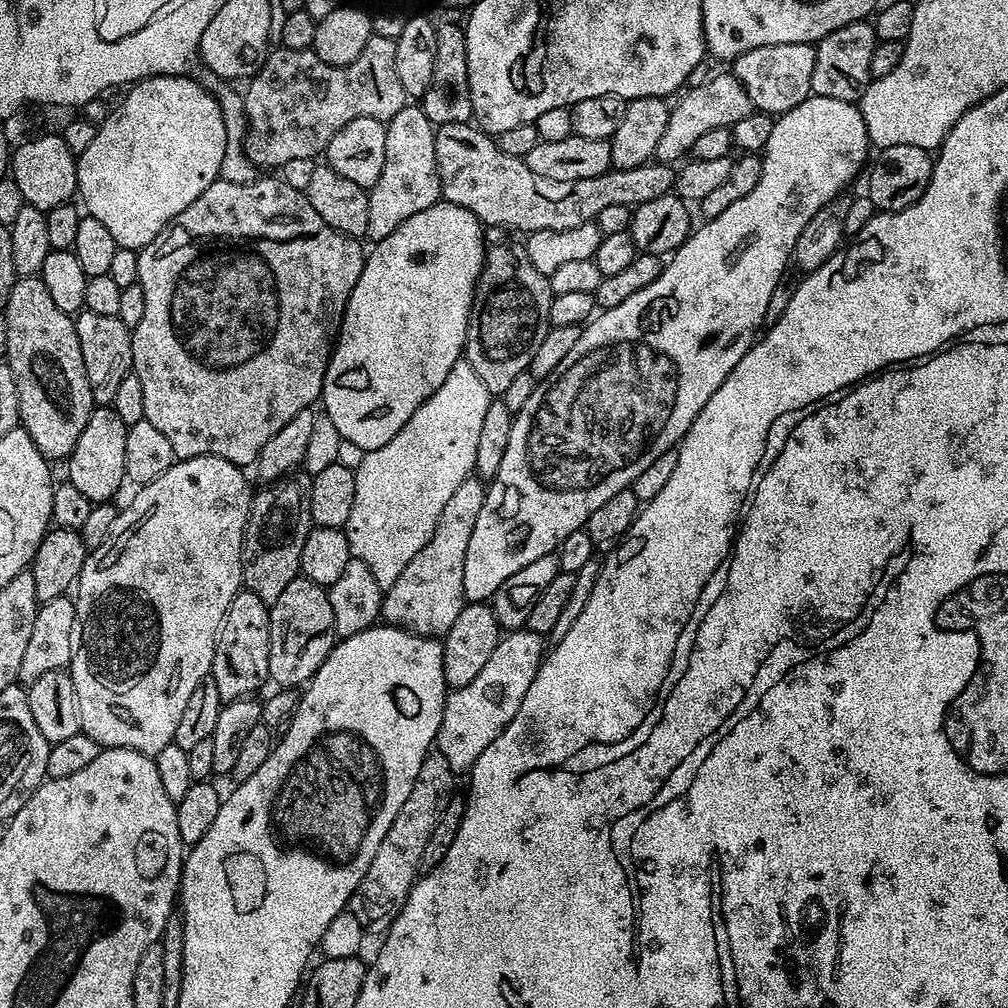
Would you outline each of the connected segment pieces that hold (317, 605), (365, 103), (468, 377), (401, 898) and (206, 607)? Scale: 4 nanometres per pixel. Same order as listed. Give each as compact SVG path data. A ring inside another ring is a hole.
M295 576L282 595L268 610L268 645L270 666L268 680L280 688L299 689L326 662L330 650L338 643L334 630L334 610L330 610L328 589L323 584ZM300 684L300 685L299 685Z
M373 35L366 42L366 50L346 66L330 66L324 62L324 114L246 114L248 133L244 139L244 149L257 169L274 168L280 170L286 162L294 158L316 158L328 147L331 139L354 118L374 118L390 121L398 110L406 107L406 97L402 90L399 67L397 65L397 41L390 37Z
M462 358L450 370L446 382L430 394L414 410L410 422L386 442L386 446L378 446L378 450L370 450L359 458L360 465L355 465L356 485L354 486L354 507L350 509L350 518L343 526L346 538L350 542L353 560L366 562L370 566L370 574L374 574L378 586L388 589L394 586L398 574L406 570L406 562L430 542L430 534L434 534L434 526L438 526L438 517L446 507L447 500L462 486L466 477L473 475L478 454L478 434L482 434L482 421L490 403L490 393L474 374L474 366Z
M439 750L429 752L422 762L420 778L416 781L414 790L410 790L410 798L406 798L402 810L398 810L394 826L386 830L386 838L382 838L382 846L378 846L378 854L374 854L370 870L366 870L366 878L362 878L360 888L350 901L351 911L355 912L365 933L387 933L396 913L406 902L413 884L421 875L420 863L426 850L426 842L430 842L430 834L438 818L457 791L456 780L458 773L450 766L450 762L446 762L446 754Z
M199 456L198 458L190 458L189 460L177 460L170 466L170 470L166 470L166 474L162 474L158 478L154 478L154 482L143 485L139 489L140 492L125 508L121 507L116 514L114 526L110 526L110 534L106 534L106 542L102 542L102 546L91 549L88 557L84 559L84 565L80 571L80 578L74 585L74 599L76 601L76 613L78 614L78 622L80 623L80 645L74 654L70 671L72 681L74 682L74 690L78 694L78 714L80 715L80 731L84 732L90 738L94 738L94 742L98 742L101 749L106 748L129 748L130 750L138 750L147 756L156 757L162 750L162 746L173 743L174 730L178 730L178 722L182 718L182 710L186 710L186 701L190 698L190 693L198 687L198 682L209 679L212 663L214 662L214 650L216 649L216 635L220 633L222 622L226 618L226 610L230 610L230 602L234 602L234 598L242 590L244 582L244 528L248 524L248 508L252 505L254 495L253 489L248 489L248 480L243 476L241 465L226 462L226 458L218 458L217 456Z

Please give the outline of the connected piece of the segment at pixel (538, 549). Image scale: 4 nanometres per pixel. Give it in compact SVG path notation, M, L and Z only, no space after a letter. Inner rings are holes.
M811 95L808 99L801 102L798 106L791 108L789 112L779 113L775 117L772 129L770 130L770 142L766 142L762 159L762 178L758 178L758 186L746 194L739 202L734 202L718 214L718 218L704 220L703 223L693 231L678 251L671 253L670 259L665 263L662 274L646 286L646 290L638 290L631 298L626 298L622 306L605 308L595 318L589 319L583 325L578 342L574 342L574 350L562 358L562 362L550 375L543 377L537 383L534 394L522 406L522 410L515 413L512 429L510 430L510 443L506 446L506 454L502 458L502 466L498 466L498 474L495 480L487 485L482 502L482 510L478 510L478 523L474 526L474 538L470 538L470 546L466 546L466 574L464 575L464 599L468 602L488 602L491 601L493 594L522 566L530 566L530 562L543 556L551 556L559 549L560 544L570 534L581 531L587 525L590 514L598 510L598 506L603 506L614 494L622 490L631 488L633 482L650 466L650 462L662 458L666 450L676 448L684 435L690 430L694 418L710 402L710 397L714 395L714 390L726 382L730 370L738 366L740 359L748 353L754 341L757 339L758 331L756 327L764 324L766 306L770 306L770 294L774 294L774 286L778 285L778 280L782 278L784 272L789 271L790 261L793 259L798 234L802 234L802 226L810 222L822 210L822 206L829 204L831 200L837 199L840 192L856 175L865 167L869 159L868 135L866 134L866 122L862 118L859 107L850 101L838 101L837 98L820 97Z

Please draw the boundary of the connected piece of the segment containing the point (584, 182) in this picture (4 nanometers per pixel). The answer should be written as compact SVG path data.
M475 123L442 124L436 128L434 154L440 175L440 195L443 199L470 210L481 224L492 228L513 228L527 234L538 230L574 230L583 224L595 221L606 206L626 206L635 209L642 202L662 198L673 191L677 169L668 162L649 162L633 168L617 168L598 174L594 178L578 178L574 182L557 182L555 178L542 178L534 174L524 160L505 154L495 139Z

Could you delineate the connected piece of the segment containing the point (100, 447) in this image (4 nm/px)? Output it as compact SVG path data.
M98 406L92 411L86 429L78 434L77 444L69 455L67 479L91 503L107 503L125 483L125 440L127 425L110 406Z

